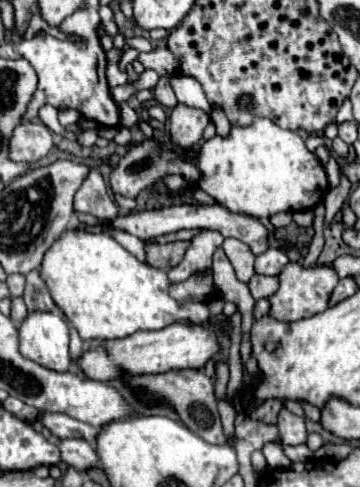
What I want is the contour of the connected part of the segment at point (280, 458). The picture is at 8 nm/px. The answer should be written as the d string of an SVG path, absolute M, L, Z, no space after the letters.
M266 444L266 448L262 448L264 456L266 456L266 462L270 468L282 468L282 470L288 470L290 468L290 460L284 456L282 448L278 448L276 444Z

